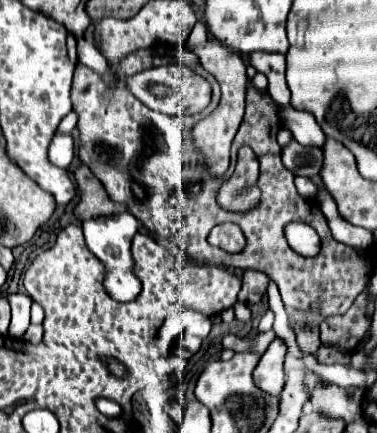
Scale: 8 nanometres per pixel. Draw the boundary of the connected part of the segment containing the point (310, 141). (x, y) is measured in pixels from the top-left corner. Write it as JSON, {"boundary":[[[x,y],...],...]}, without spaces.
{"boundary":[[[281,108],[281,120],[291,130],[293,138],[303,146],[323,146],[327,136],[309,112],[295,108]]]}

